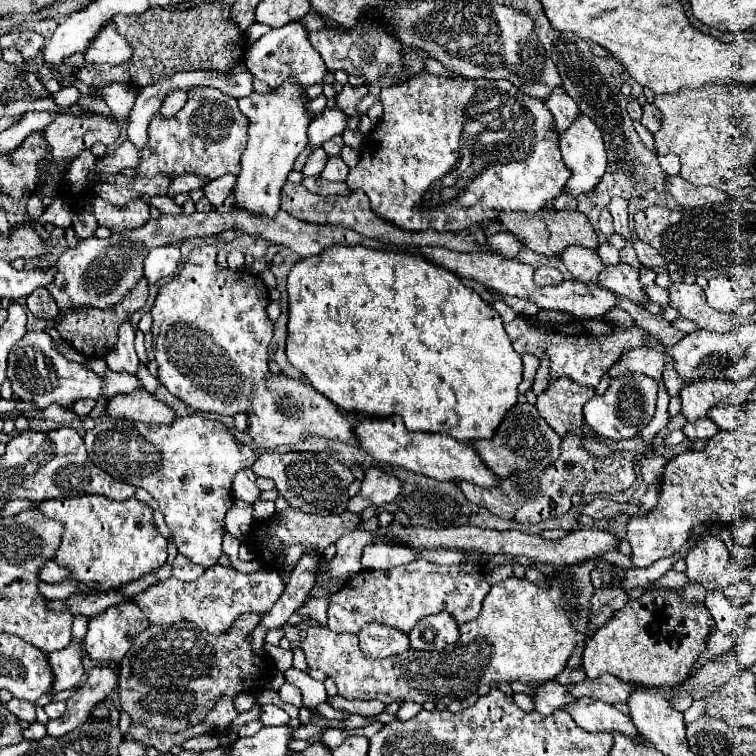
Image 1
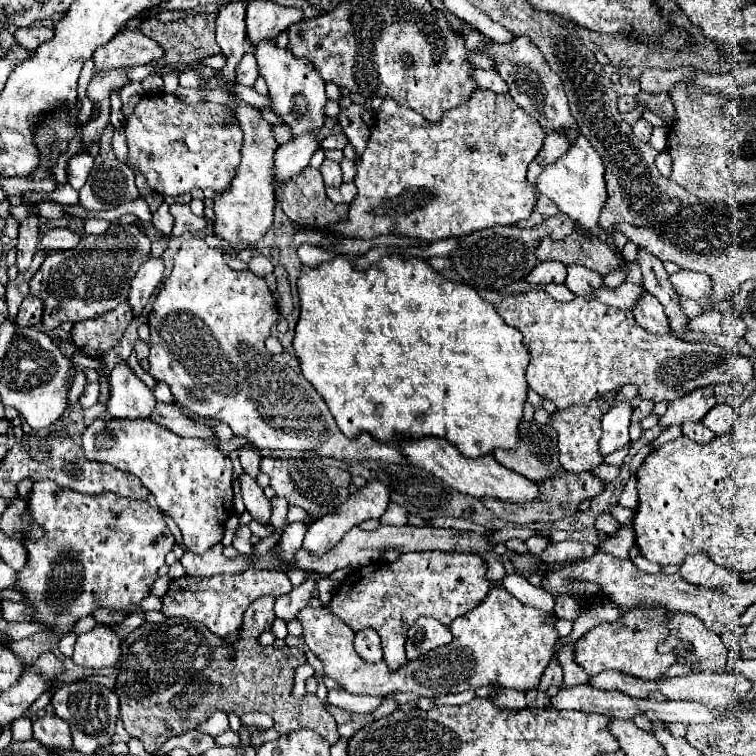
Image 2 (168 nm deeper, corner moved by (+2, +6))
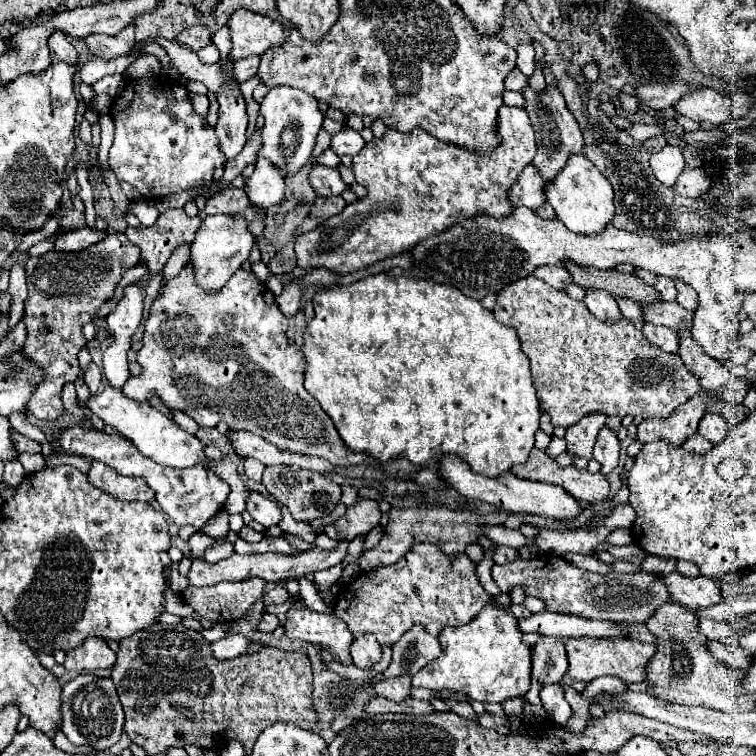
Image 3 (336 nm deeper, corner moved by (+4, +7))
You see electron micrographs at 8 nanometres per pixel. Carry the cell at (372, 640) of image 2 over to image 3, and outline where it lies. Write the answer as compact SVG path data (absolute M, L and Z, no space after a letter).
M363 634L353 640L351 658L357 668L371 668L381 660L381 644L373 634Z

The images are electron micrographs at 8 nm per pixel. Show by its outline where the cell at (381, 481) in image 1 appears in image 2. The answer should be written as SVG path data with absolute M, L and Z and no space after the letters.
M371 481L367 483L363 489L359 489L357 493L353 493L347 503L343 503L335 513L327 515L327 517L321 517L319 521L311 523L311 527L307 529L307 535L305 535L305 541L303 541L303 547L307 547L307 551L315 551L315 555L321 555L323 551L329 551L335 543L339 543L339 539L355 525L359 525L361 521L365 519L371 519L371 517L381 517L385 513L389 505L389 491L385 487L385 483L381 481Z

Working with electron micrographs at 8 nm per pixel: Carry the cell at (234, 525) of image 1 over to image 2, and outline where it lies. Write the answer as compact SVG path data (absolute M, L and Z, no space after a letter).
M239 525L239 527L237 527L237 533L235 533L233 547L242 555L249 555L249 551L253 549L253 545L249 543L249 537L251 537L249 527L247 527L247 525Z

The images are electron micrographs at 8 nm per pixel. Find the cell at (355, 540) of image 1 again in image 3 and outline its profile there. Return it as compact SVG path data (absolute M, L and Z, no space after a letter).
M267 612L267 614L265 614L261 620L259 620L257 630L259 630L259 632L273 632L277 626L279 626L279 618L277 618L275 614Z

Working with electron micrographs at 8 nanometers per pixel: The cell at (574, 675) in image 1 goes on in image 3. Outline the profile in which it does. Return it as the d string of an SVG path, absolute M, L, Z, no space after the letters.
M541 638L533 646L531 660L531 685L524 698L532 705L542 705L539 692L545 684L555 684L567 674L567 656L565 656L565 640L557 638Z

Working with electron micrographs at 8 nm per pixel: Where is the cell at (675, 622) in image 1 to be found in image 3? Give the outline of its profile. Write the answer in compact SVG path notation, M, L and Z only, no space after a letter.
M571 638L565 642L567 658L569 658L569 670L567 674L573 680L579 682L591 682L599 676L615 676L621 678L623 682L643 682L647 678L645 666L657 652L653 644L643 644L633 638L619 638L619 640L595 640L595 638Z

